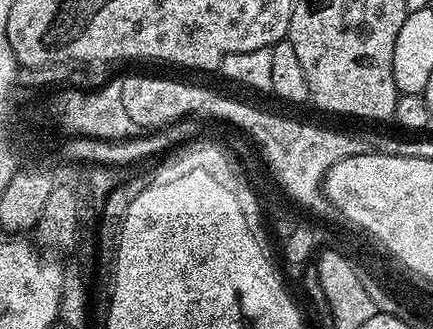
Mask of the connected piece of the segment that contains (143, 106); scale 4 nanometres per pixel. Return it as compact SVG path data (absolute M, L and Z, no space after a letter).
M128 76L120 81L121 104L125 119L140 130L160 130L182 117L200 117L210 122L214 119L218 124L232 127L236 120L229 120L228 94L216 92L204 86L188 84L170 78L156 76Z

